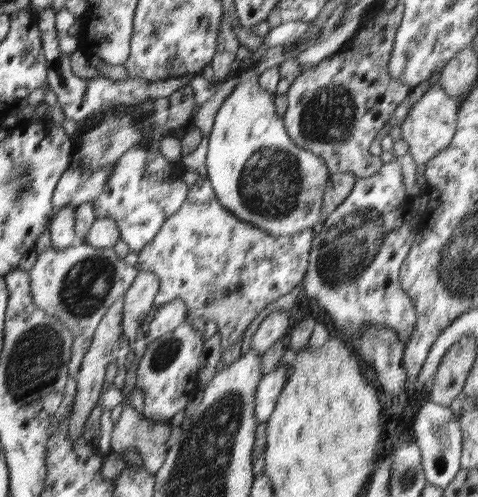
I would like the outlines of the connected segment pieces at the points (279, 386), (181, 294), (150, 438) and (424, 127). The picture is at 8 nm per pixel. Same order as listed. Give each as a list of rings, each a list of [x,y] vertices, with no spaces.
[[[284,364],[284,366],[263,375],[262,380],[258,383],[255,394],[254,416],[259,424],[265,423],[270,418],[278,397],[285,387],[288,375],[288,364]]]
[[[198,176],[196,182],[189,186],[186,198],[182,203],[182,206],[172,214],[172,217],[166,220],[166,223],[160,228],[160,231],[149,242],[142,251],[137,252],[137,262],[135,266],[142,271],[153,272],[159,278],[159,291],[154,299],[153,304],[157,307],[164,304],[168,304],[173,300],[181,300],[185,304],[186,316],[185,322],[192,322],[193,318],[204,318],[204,320],[216,322],[217,332],[221,338],[221,350],[225,351],[233,344],[236,344],[241,338],[243,338],[244,332],[250,322],[264,310],[268,308],[270,304],[276,302],[278,298],[286,296],[289,292],[292,292],[300,282],[302,282],[307,266],[309,265],[309,254],[311,249],[312,231],[310,228],[304,230],[304,232],[298,232],[296,234],[284,235],[277,237],[260,230],[260,228],[254,228],[254,226],[248,224],[248,222],[240,221],[236,216],[232,215],[224,205],[221,205],[215,195],[213,186],[207,177]]]
[[[126,402],[118,422],[113,424],[110,448],[120,453],[122,449],[132,447],[145,459],[146,470],[155,475],[166,458],[166,442],[171,430],[170,423],[150,423]]]
[[[436,82],[434,87],[430,88],[412,107],[412,111],[402,122],[401,140],[408,144],[409,153],[417,166],[432,161],[434,156],[450,145],[456,132],[457,113],[461,104],[457,96],[448,97],[440,82]]]

